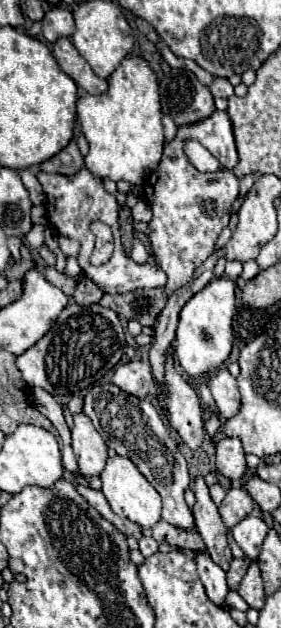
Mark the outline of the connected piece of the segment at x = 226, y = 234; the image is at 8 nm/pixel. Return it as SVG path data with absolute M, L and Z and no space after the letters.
M237 212L232 213L232 217L230 217L230 221L228 227L220 233L220 237L218 237L218 243L216 243L216 247L222 247L222 245L226 245L228 241L230 241L230 237L232 237L232 233L236 228L238 222L238 214Z

